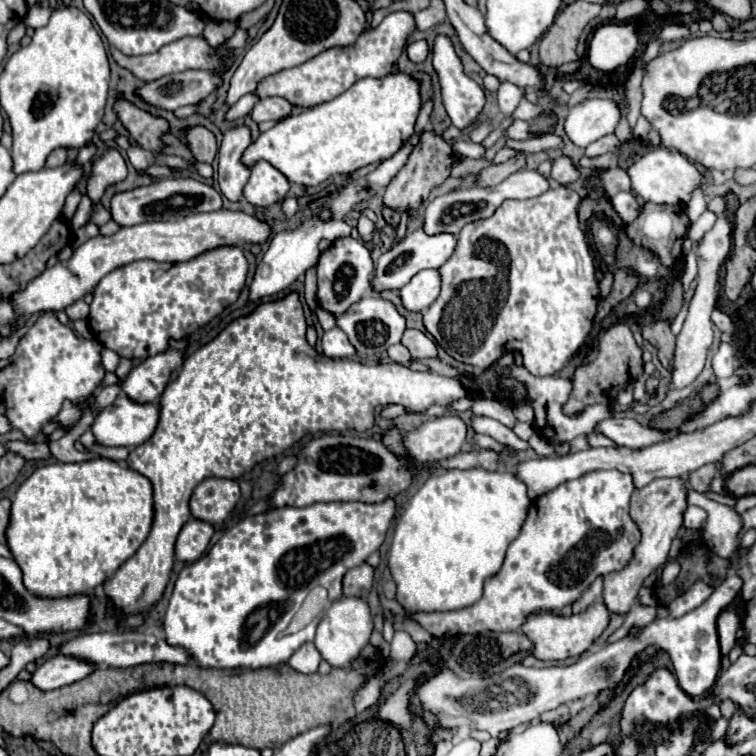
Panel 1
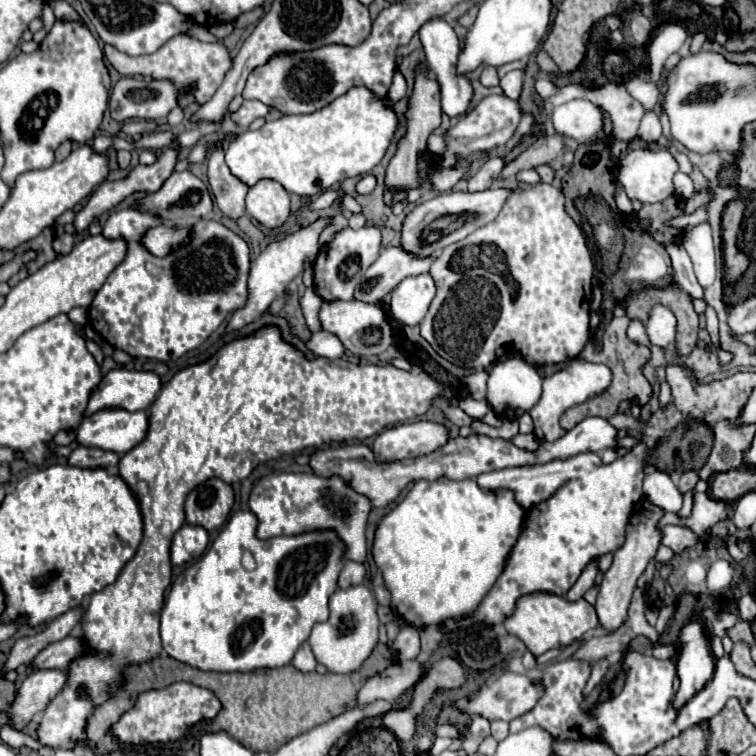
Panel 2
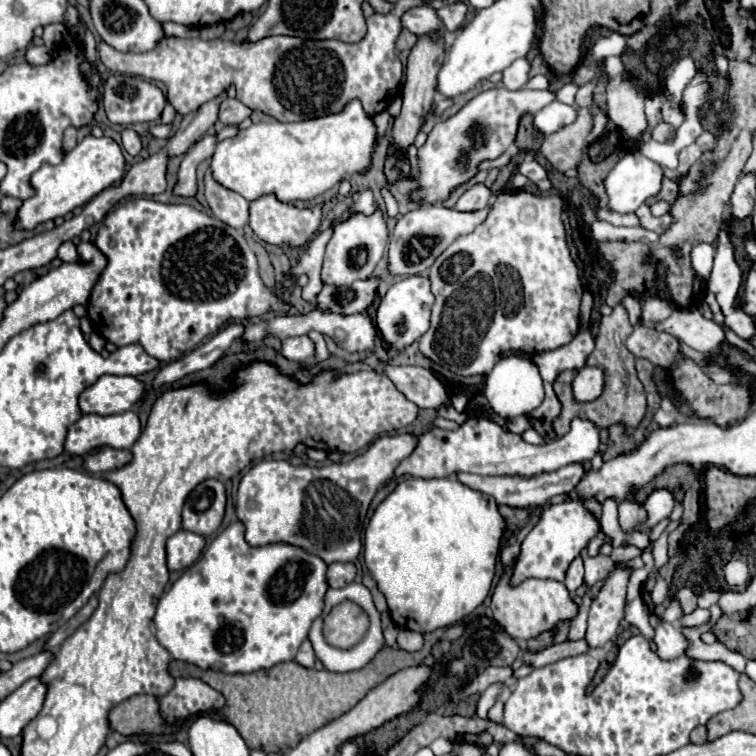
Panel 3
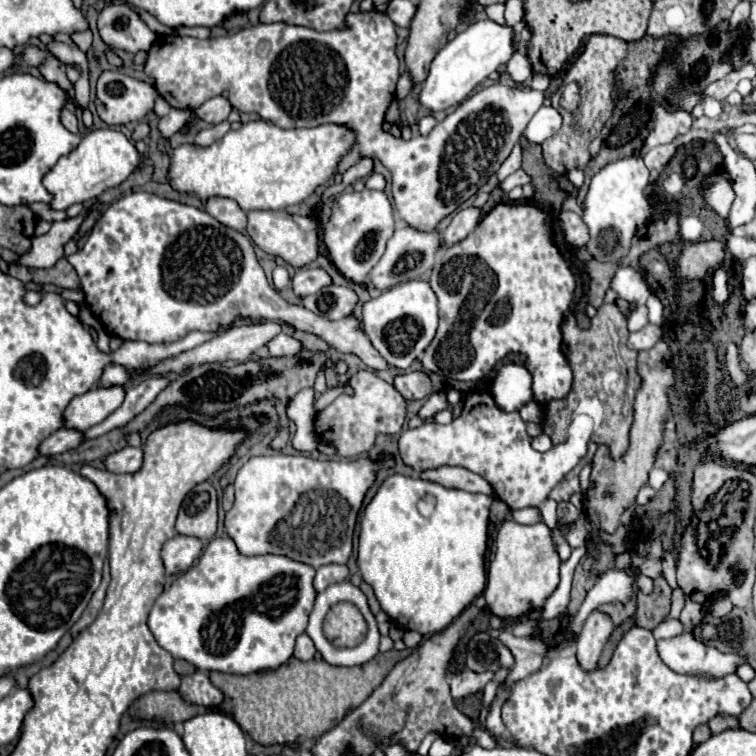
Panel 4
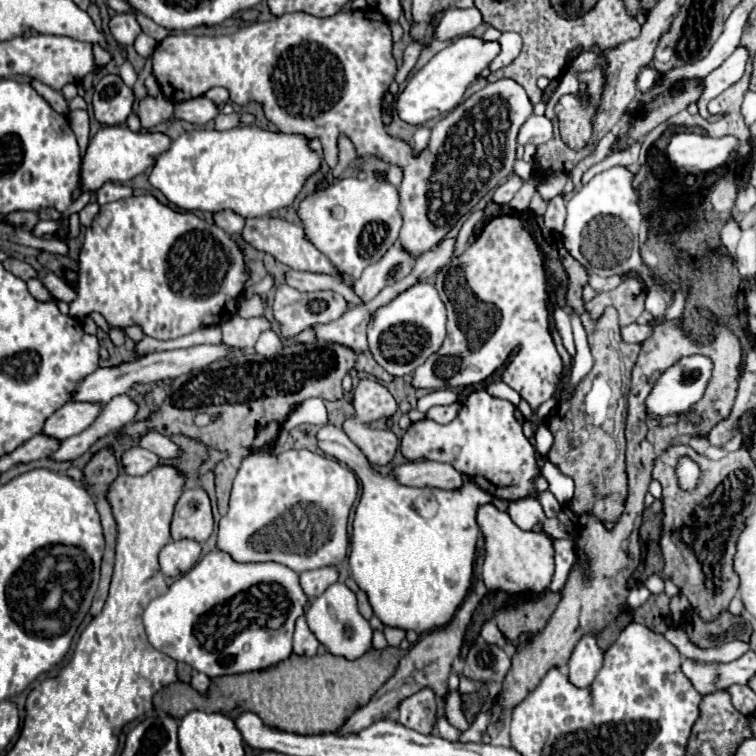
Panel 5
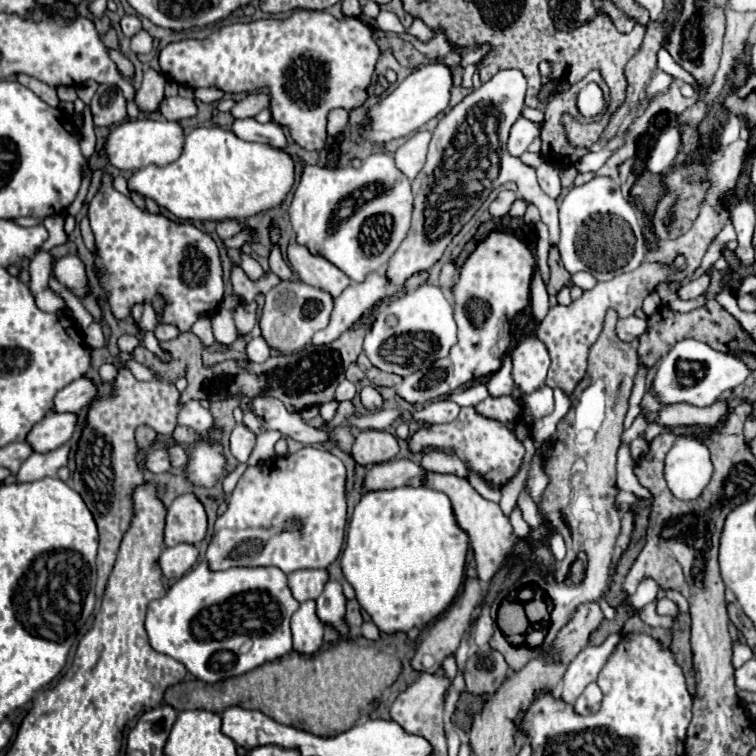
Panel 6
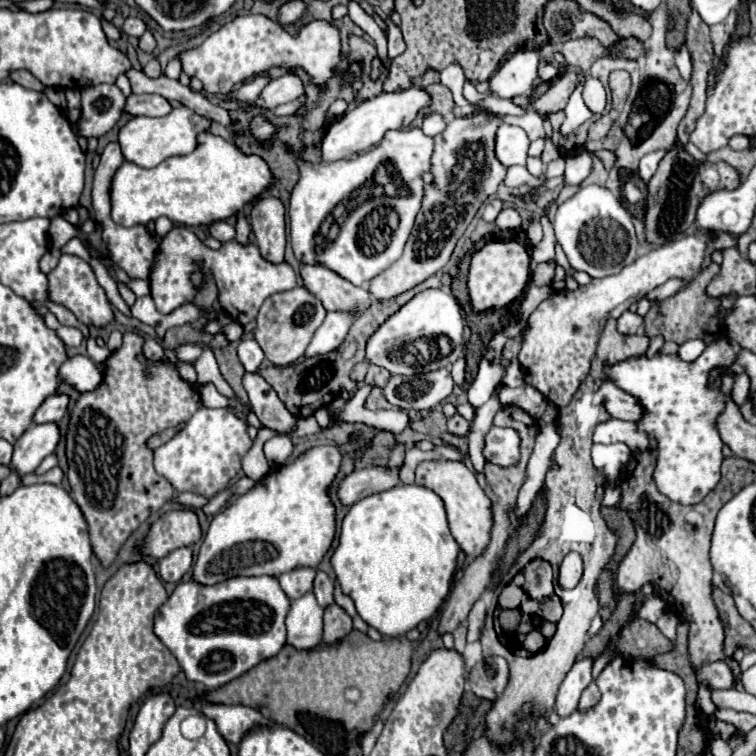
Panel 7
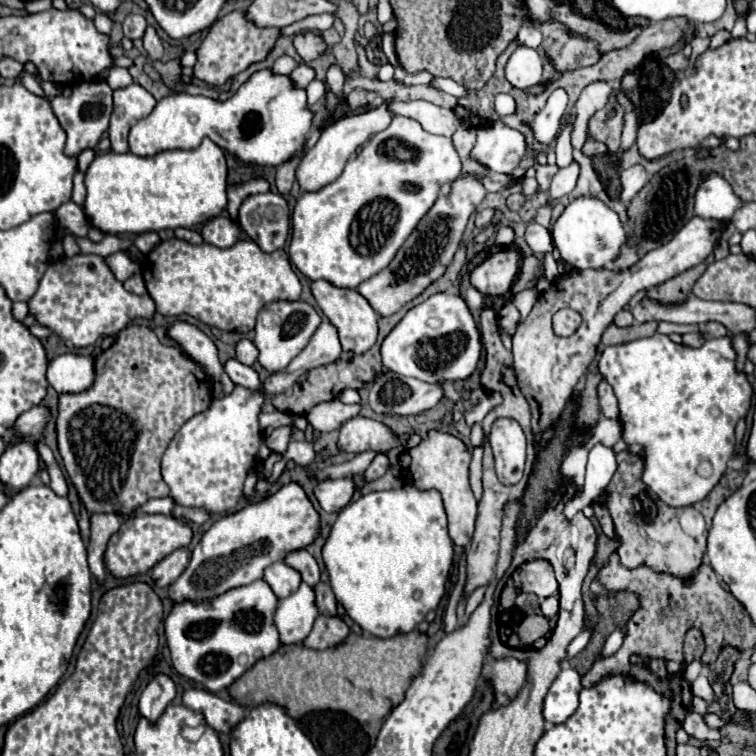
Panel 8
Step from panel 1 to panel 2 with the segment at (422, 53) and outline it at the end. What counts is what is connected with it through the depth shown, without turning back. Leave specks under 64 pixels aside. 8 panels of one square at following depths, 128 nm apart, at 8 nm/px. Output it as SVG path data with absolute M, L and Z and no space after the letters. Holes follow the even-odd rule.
M396 69L391 87L388 92L388 99L395 104L406 95L407 90L408 88L405 78L402 76L399 69Z

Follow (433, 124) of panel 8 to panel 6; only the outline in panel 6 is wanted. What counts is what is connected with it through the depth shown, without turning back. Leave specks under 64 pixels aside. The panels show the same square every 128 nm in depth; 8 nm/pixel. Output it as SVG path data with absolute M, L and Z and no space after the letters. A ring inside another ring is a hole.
M420 130L416 132L406 144L402 144L396 150L396 166L410 178L414 180L426 160L426 150L428 150L428 142L430 142L430 132L428 130Z

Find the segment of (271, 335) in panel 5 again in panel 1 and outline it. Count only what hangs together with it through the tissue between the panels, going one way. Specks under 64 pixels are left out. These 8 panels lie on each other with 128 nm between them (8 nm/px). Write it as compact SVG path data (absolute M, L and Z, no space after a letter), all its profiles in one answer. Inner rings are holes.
M338 326L324 332L322 350L324 350L324 354L328 358L348 358L348 356L356 354L354 346L348 342L348 336Z

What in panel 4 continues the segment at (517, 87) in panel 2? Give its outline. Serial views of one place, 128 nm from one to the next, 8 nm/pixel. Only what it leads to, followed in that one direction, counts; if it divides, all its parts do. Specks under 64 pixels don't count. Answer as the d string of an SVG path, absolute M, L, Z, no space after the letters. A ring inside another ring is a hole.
M524 28L522 30L522 40L520 40L520 50L512 56L512 60L508 62L508 74L512 76L512 80L516 82L524 82L530 74L532 74L532 68L530 68L530 62L526 58L526 46L528 46L528 40L530 40L530 28Z

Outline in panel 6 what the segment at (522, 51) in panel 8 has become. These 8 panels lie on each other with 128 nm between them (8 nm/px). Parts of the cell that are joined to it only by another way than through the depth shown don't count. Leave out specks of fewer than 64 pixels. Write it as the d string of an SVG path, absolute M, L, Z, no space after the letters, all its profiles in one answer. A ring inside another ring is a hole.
M518 68L500 70L492 80L472 90L438 122L436 130L432 132L424 170L412 182L414 214L410 234L384 268L384 274L392 286L398 288L410 276L428 272L442 258L452 238L484 204L488 194L510 180L518 184L520 198L540 210L540 218L550 230L550 242L558 242L558 204L540 190L536 170L524 166L520 158L510 156L506 150L508 132L524 108L524 94L526 76Z

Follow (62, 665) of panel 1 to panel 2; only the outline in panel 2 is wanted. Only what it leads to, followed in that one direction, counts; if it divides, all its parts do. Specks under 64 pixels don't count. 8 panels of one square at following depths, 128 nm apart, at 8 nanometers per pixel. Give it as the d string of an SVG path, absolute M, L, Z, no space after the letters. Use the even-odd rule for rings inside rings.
M36 670L30 672L28 678L16 692L14 702L6 710L8 726L14 730L22 730L34 714L42 712L48 702L64 688L66 672L64 670Z

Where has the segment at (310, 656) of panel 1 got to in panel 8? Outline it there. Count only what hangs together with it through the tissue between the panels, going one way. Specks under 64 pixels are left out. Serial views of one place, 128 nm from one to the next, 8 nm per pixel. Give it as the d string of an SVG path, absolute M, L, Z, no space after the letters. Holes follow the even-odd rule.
M304 582L296 592L292 592L292 596L278 600L274 624L280 632L282 644L300 644L310 634L318 614L312 586Z

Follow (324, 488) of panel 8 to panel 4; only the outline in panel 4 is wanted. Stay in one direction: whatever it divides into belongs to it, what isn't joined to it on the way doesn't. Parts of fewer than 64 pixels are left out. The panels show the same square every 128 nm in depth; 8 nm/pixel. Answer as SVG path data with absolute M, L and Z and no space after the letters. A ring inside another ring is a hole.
M440 466L440 468L430 468L420 474L420 478L438 482L444 488L456 488L456 490L466 490L466 492L482 492L488 496L496 496L492 486L478 474L460 468L460 466Z

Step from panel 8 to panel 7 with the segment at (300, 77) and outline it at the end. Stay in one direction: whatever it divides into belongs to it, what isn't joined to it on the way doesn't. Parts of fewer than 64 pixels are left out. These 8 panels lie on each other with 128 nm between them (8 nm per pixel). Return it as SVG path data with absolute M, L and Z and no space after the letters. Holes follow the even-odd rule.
M286 74L286 76L280 76L280 78L272 80L272 82L262 90L262 94L260 94L258 100L256 100L256 106L258 106L258 108L274 110L274 108L280 106L280 104L286 104L286 102L296 100L302 92L304 92L302 78L300 78L298 74Z

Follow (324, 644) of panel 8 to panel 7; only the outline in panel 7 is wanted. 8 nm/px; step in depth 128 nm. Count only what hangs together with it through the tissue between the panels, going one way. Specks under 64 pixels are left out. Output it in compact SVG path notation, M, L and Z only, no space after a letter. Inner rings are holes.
M336 604L328 606L324 610L324 632L322 632L322 642L324 644L334 644L348 636L352 630L352 620L350 616Z

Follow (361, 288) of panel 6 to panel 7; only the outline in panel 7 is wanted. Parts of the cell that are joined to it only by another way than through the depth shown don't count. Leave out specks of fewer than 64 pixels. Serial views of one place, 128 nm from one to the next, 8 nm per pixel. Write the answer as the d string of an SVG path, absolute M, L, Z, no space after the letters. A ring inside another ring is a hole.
M328 312L322 326L314 332L312 342L306 348L304 356L322 356L340 348L352 326L352 320L354 314L350 312Z

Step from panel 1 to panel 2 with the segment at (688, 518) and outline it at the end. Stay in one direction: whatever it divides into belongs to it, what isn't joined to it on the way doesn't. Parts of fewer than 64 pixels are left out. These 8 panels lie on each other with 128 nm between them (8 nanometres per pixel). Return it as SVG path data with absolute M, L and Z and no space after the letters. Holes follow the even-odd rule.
M646 466L644 498L664 512L678 512L682 506L682 496L676 490L672 478L654 466Z

